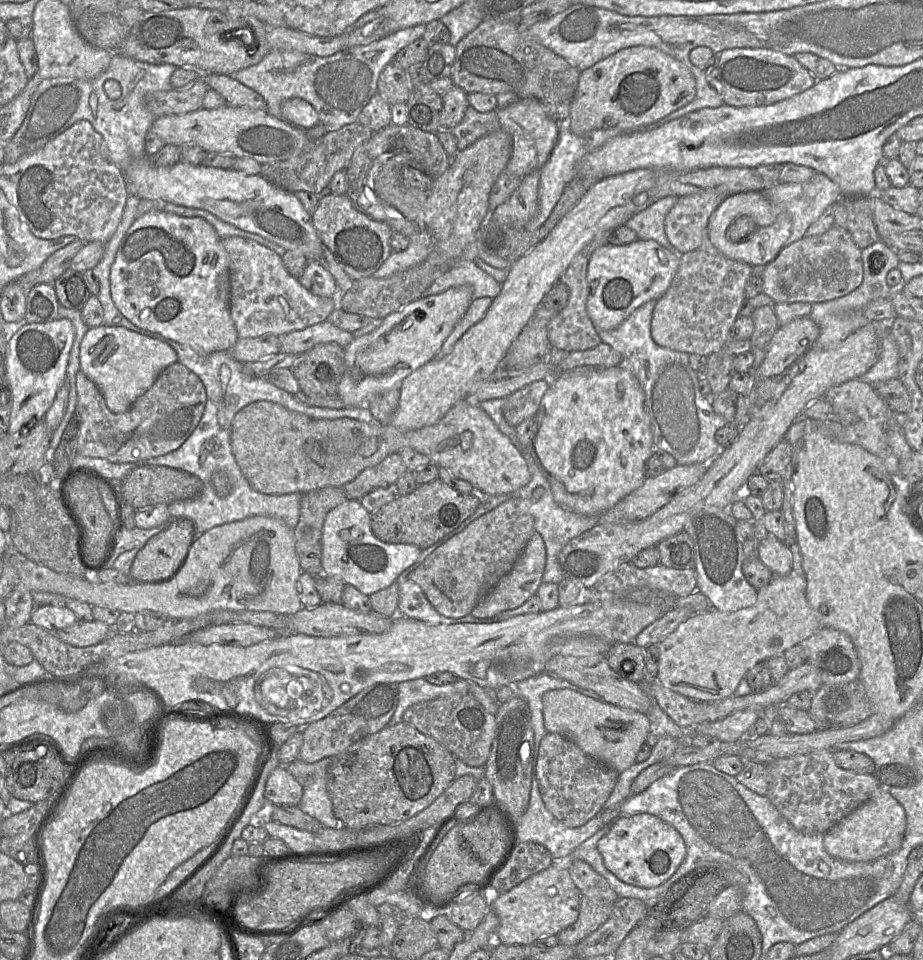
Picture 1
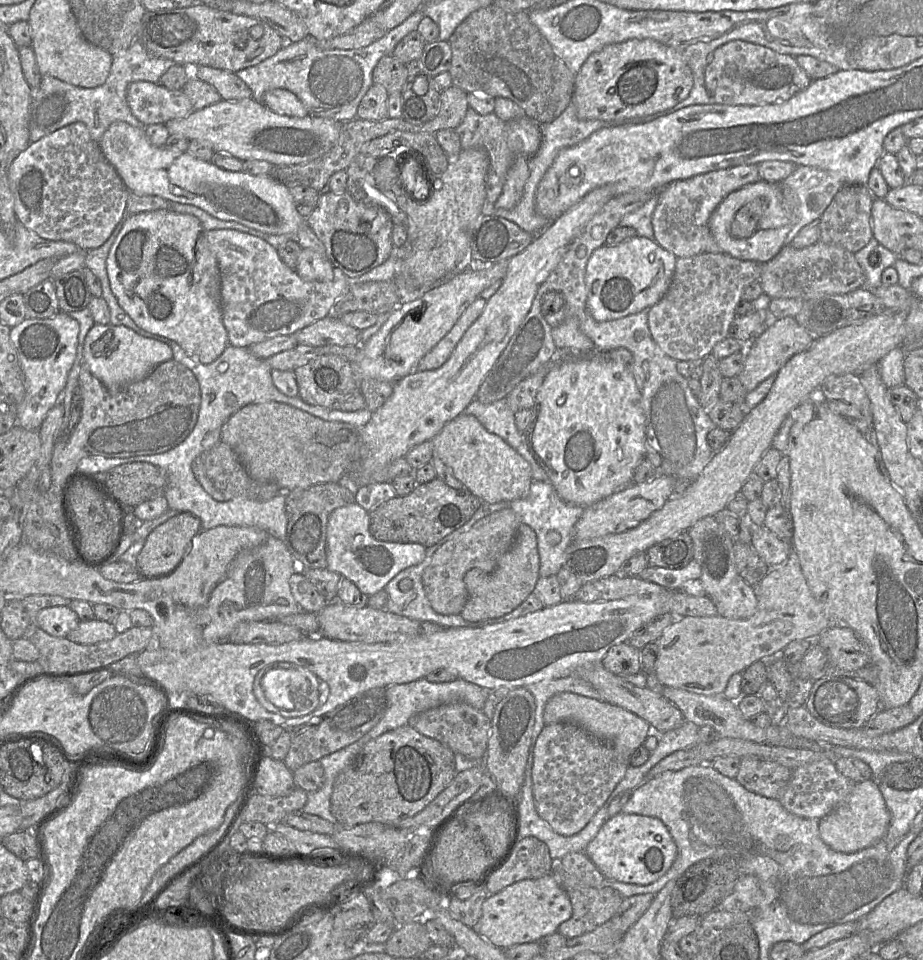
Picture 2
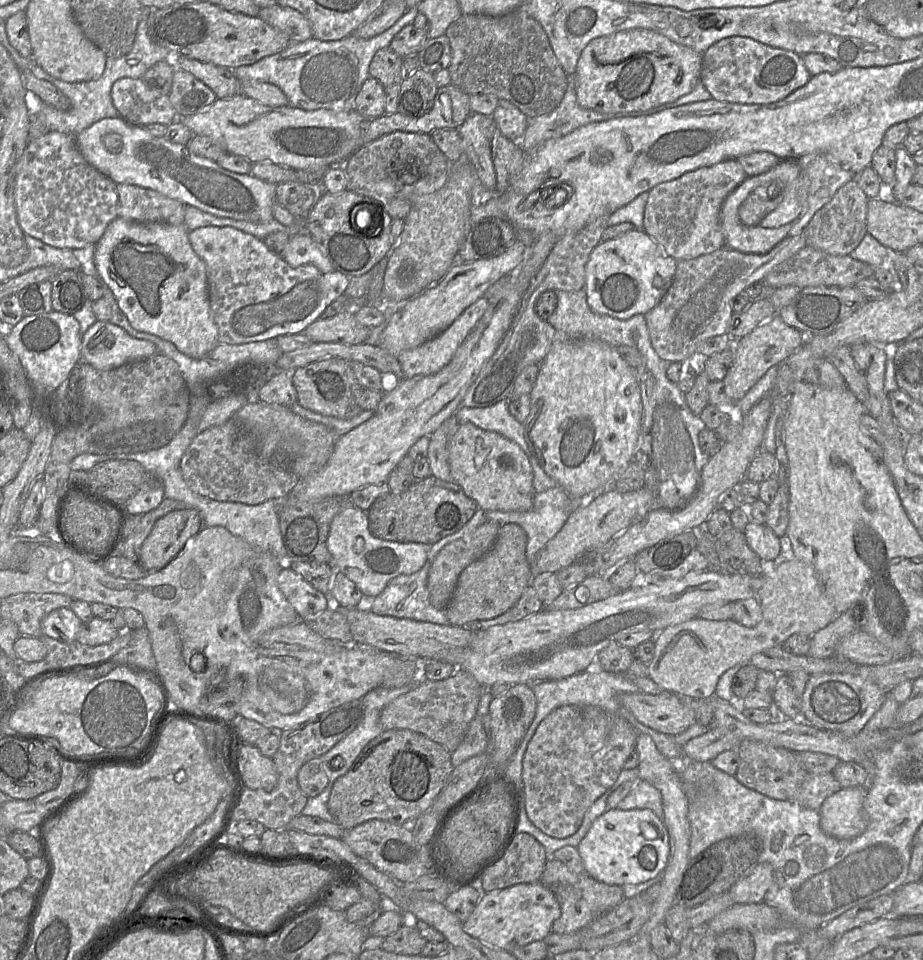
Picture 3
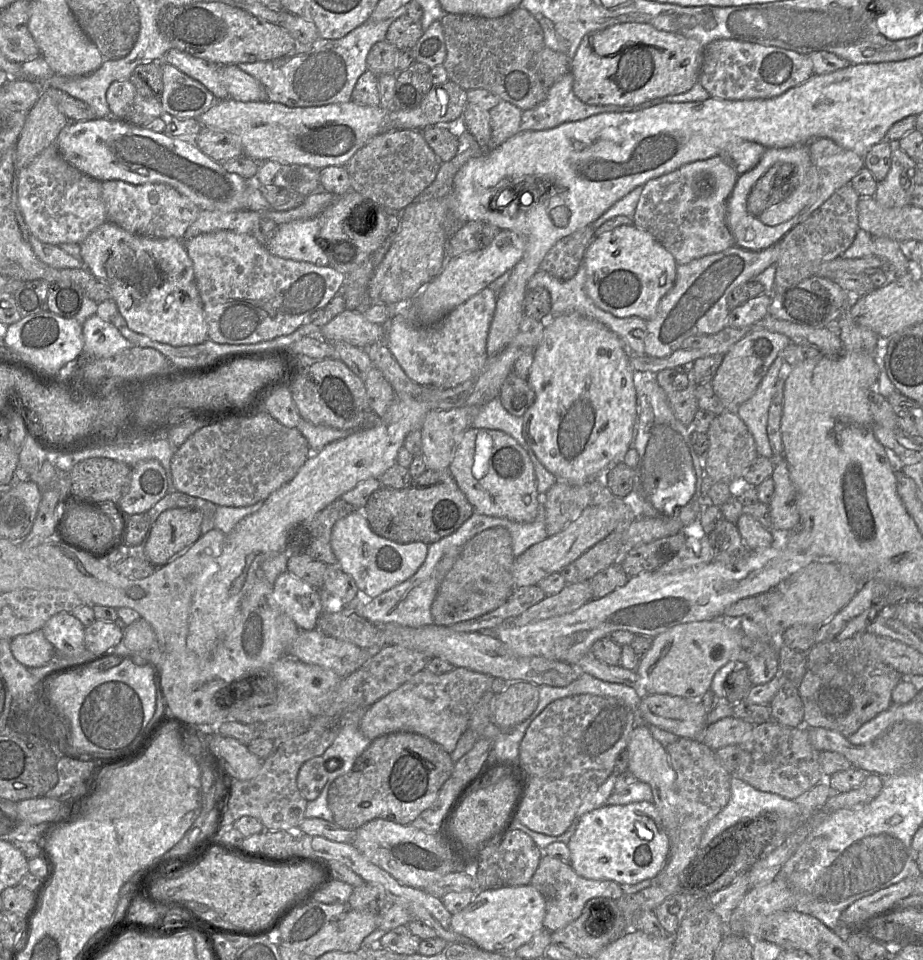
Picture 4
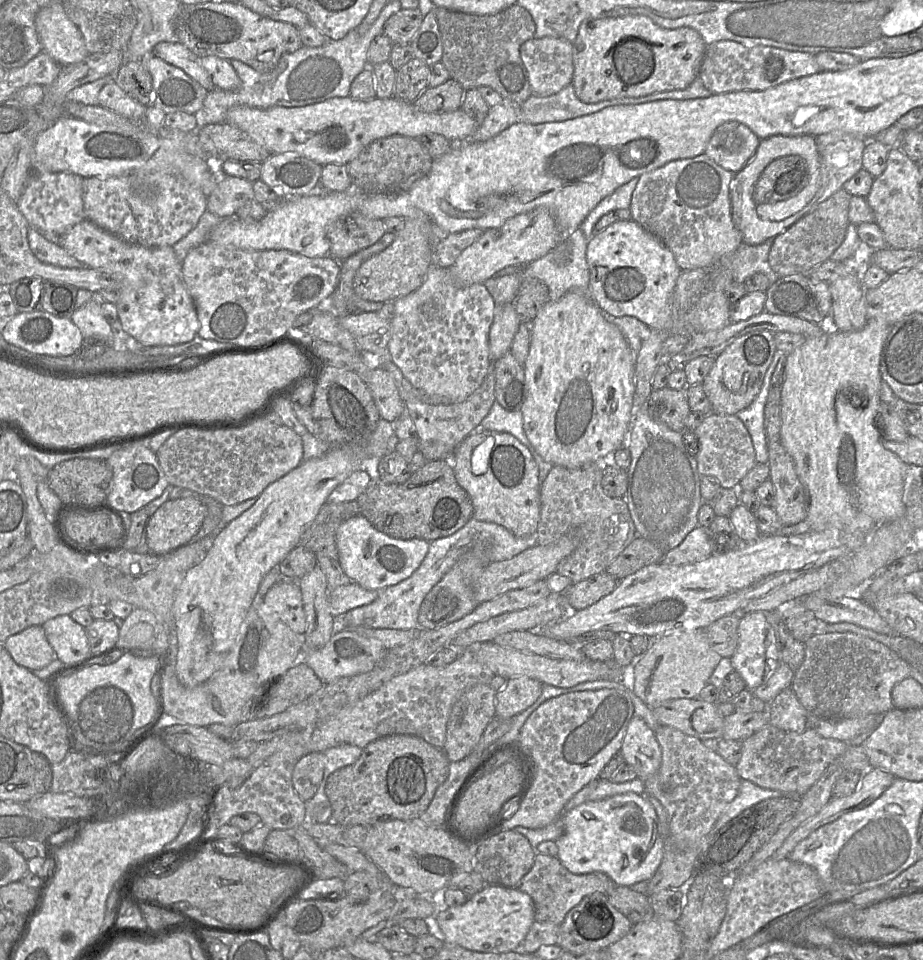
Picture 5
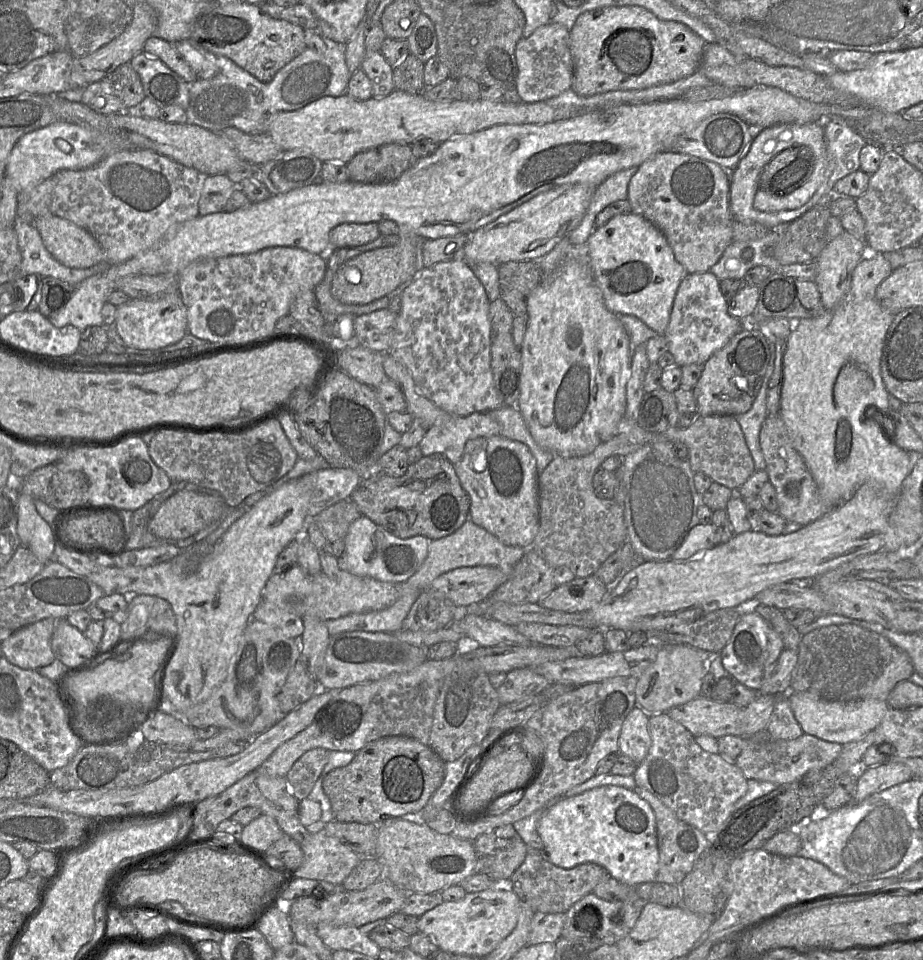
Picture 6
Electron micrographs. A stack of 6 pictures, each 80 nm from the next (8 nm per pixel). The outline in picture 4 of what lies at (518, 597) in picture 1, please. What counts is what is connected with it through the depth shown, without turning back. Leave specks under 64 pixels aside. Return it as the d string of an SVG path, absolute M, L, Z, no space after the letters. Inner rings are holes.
M495 527L473 537L440 583L431 606L433 624L452 626L480 617L503 605L515 589L512 577L514 560L512 537L507 529Z

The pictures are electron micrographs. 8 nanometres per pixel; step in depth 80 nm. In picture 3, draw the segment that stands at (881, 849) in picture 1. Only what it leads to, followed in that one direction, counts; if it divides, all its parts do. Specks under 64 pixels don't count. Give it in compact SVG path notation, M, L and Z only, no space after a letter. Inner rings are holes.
M854 786L842 788L826 798L819 809L822 831L840 840L860 836L868 825L863 808L866 793L865 787Z

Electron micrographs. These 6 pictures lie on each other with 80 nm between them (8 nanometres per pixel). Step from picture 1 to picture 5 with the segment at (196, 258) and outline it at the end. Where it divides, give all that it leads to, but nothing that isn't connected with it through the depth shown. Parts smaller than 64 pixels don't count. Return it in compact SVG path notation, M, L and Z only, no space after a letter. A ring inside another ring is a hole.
M87 219L74 225L60 236L59 245L70 256L76 258L85 266L106 272L115 277L119 282L120 290L120 298L116 303L118 319L125 332L143 345L179 345L191 341L198 334L200 322L196 307L183 280L182 261L177 258L173 246L148 248L129 243L101 229Z

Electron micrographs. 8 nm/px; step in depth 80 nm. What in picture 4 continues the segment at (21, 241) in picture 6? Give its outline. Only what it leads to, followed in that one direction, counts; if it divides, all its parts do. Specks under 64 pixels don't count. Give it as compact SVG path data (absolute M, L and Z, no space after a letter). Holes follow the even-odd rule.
M29 233L29 242L36 256L45 264L57 268L82 268L80 245L62 243L60 245L47 244Z

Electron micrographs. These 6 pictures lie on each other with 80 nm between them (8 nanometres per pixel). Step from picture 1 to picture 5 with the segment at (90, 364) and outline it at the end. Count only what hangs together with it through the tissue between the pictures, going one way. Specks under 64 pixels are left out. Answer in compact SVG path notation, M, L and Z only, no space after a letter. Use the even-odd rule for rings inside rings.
M95 294L94 299L75 310L70 319L80 329L84 338L100 338L110 347L112 327L103 316L101 303Z

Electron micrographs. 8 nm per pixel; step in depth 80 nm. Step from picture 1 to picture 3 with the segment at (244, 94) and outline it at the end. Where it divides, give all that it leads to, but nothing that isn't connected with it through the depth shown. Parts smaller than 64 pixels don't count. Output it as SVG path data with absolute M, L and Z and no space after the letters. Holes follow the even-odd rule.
M174 58L175 64L206 84L217 96L231 98L242 94L242 82L234 75L233 69L189 58Z

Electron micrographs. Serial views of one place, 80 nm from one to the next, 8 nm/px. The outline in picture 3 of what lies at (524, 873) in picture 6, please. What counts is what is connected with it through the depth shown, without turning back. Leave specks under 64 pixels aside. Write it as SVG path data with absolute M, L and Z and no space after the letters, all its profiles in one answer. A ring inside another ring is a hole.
M557 859L547 860L540 882L554 894L561 909L560 917L553 922L551 928L551 932L557 934L581 930L625 898L620 885L606 884L588 874L576 873Z

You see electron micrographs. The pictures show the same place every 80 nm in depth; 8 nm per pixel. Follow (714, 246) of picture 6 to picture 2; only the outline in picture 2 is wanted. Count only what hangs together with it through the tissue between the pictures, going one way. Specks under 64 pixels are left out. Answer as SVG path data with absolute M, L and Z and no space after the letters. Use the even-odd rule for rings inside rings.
M750 164L710 171L667 184L656 196L657 204L652 215L654 241L676 258L707 253L708 239L712 237L709 220L714 210L728 194L759 180L758 165Z

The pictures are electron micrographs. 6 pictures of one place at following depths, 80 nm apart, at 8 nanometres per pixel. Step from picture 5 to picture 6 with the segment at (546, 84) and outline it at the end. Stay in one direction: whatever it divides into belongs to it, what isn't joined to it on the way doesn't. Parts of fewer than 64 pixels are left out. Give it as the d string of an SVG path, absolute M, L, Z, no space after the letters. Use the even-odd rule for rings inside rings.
M547 24L538 27L529 37L521 38L515 48L518 67L516 91L522 102L546 101L572 88L574 64L570 48L570 30L561 24Z

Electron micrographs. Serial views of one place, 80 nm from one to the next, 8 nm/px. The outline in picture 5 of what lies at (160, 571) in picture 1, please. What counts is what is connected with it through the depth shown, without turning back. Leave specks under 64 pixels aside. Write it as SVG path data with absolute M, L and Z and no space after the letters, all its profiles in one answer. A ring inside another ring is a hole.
M193 497L165 502L146 524L148 549L157 555L168 555L188 544L200 530L207 512L207 507Z

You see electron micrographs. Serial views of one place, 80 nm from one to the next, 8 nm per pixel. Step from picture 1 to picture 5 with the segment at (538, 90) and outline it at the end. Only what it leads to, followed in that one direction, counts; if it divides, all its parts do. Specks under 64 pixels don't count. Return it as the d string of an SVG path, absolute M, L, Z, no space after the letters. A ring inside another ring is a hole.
M517 3L491 15L477 15L450 10L433 9L442 39L441 63L464 89L488 86L505 101L522 105L532 90L527 70L520 57L520 46L535 38L536 25L531 14Z

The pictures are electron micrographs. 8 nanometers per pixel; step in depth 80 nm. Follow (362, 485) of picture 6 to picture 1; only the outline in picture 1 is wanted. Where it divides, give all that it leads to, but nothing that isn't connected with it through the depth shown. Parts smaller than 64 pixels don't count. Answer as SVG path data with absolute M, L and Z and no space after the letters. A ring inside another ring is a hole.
M440 479L422 484L408 495L383 505L371 513L371 529L382 542L410 544L427 549L440 541L467 520L481 505L480 493L465 494L450 487Z

